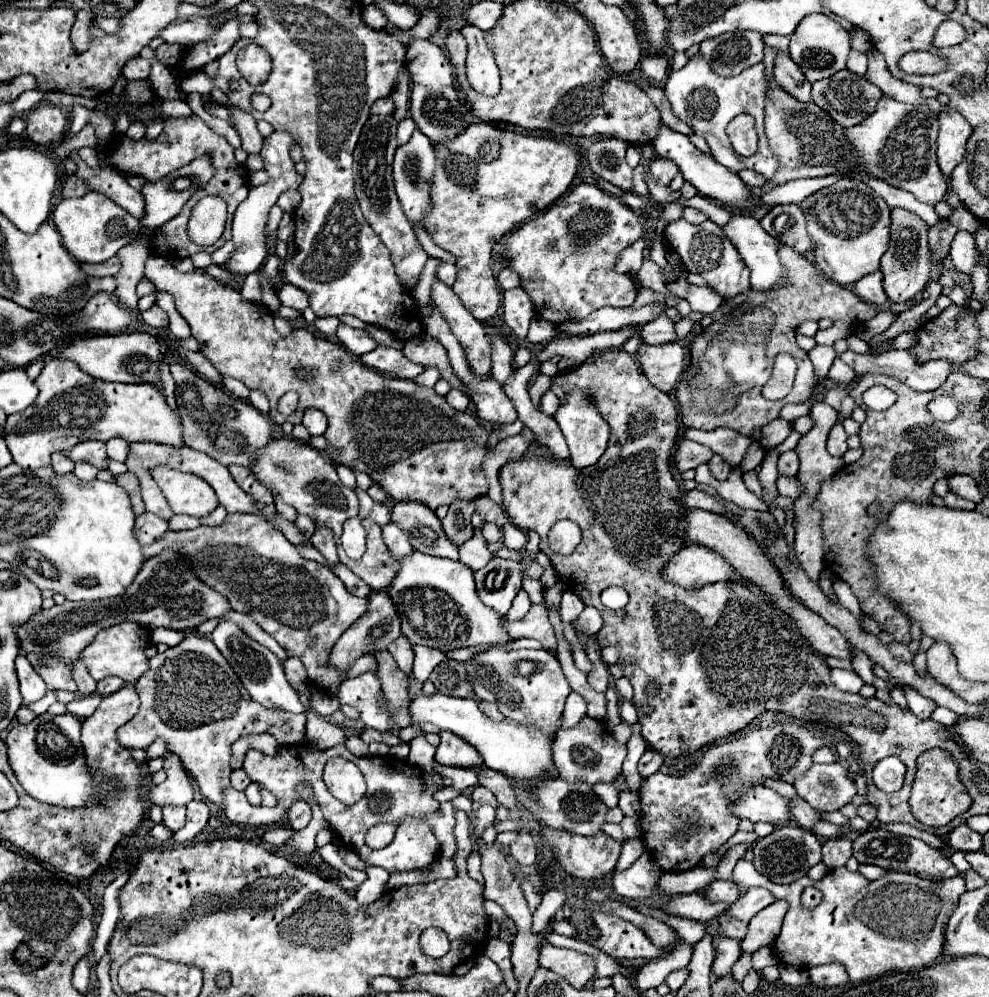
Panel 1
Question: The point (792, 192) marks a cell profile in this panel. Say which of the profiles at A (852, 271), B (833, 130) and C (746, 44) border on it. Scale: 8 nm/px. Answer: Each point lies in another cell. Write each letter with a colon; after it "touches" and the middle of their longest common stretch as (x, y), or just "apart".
A: touches (818, 190)
B: touches (800, 178)
C: apart

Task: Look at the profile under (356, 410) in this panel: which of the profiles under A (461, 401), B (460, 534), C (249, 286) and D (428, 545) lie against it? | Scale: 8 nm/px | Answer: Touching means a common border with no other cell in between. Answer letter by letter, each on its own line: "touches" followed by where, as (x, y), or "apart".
A: touches (452, 406)
B: touches (460, 498)
C: touches (245, 299)
D: touches (418, 502)

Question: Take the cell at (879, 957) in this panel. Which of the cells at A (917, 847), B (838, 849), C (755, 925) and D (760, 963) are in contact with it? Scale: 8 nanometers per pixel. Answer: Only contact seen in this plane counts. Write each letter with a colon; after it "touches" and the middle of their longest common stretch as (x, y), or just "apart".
A: touches (921, 876)
B: touches (837, 868)
C: touches (782, 919)
D: touches (775, 954)

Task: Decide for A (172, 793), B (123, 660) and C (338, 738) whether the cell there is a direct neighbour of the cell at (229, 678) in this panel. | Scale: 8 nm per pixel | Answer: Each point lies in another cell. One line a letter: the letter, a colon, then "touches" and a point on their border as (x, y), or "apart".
A: touches (183, 769)
B: touches (144, 673)
C: touches (305, 727)

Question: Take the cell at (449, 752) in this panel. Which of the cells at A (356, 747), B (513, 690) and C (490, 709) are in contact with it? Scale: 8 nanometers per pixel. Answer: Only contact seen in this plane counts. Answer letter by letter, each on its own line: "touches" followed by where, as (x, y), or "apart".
A: apart
B: apart
C: apart

